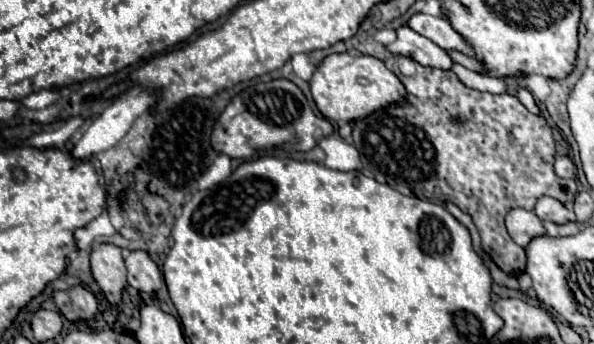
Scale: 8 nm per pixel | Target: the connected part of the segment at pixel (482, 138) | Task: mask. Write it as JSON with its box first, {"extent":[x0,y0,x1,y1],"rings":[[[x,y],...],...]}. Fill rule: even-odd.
{"extent":[352,57,578,275],"rings":[[[396,57],[392,71],[402,81],[406,97],[400,103],[392,103],[368,117],[352,123],[352,139],[360,151],[362,165],[370,177],[380,183],[390,185],[392,189],[404,195],[416,195],[434,203],[452,201],[464,213],[474,219],[474,225],[482,237],[482,249],[486,255],[510,275],[520,275],[526,269],[526,253],[516,245],[504,225],[504,217],[510,209],[522,207],[532,211],[536,201],[542,195],[560,199],[562,203],[574,201],[578,193],[576,179],[560,179],[554,173],[554,155],[556,145],[552,129],[544,117],[530,113],[514,95],[492,95],[468,89],[452,71],[424,67],[420,63],[408,61],[406,57]],[[406,63],[412,65],[412,71],[402,71]],[[506,161],[516,165],[516,171],[506,173]]]}

